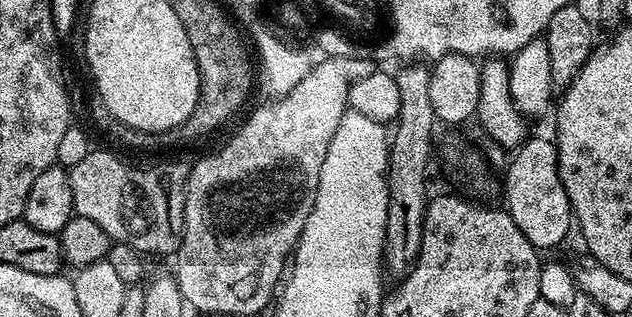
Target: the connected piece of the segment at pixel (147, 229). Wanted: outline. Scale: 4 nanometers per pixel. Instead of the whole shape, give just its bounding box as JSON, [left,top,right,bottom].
[70,150,174,255]

